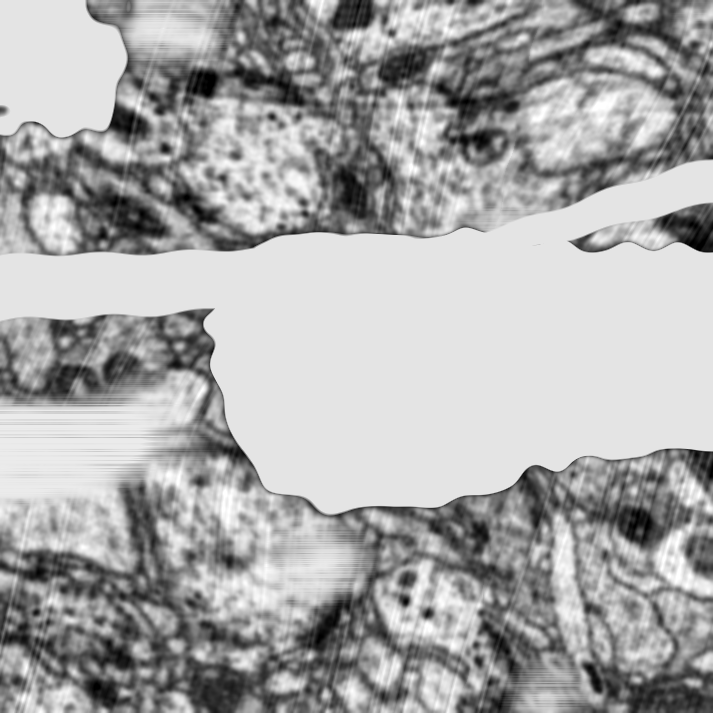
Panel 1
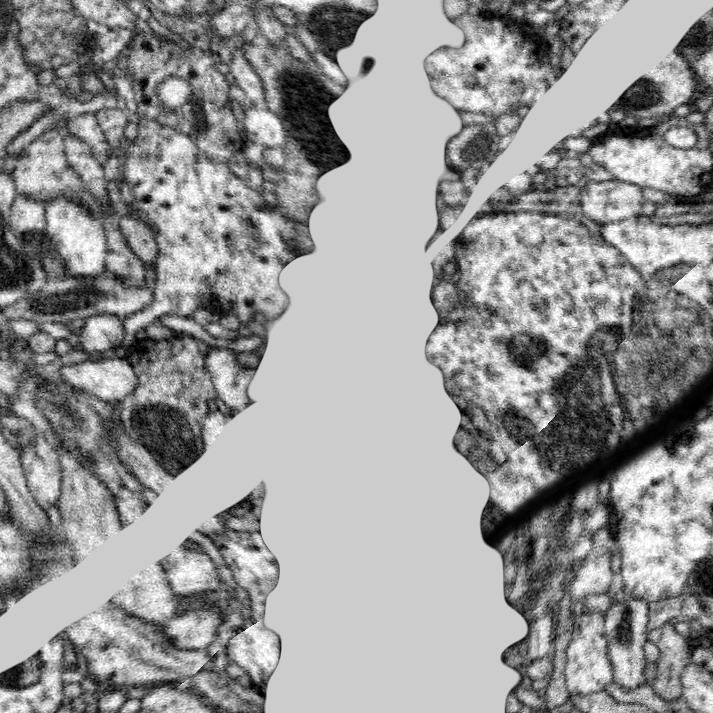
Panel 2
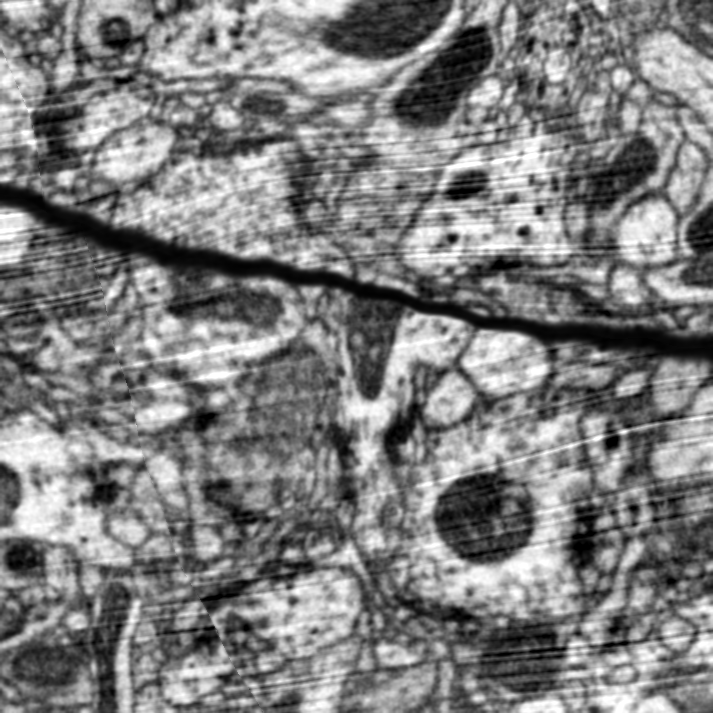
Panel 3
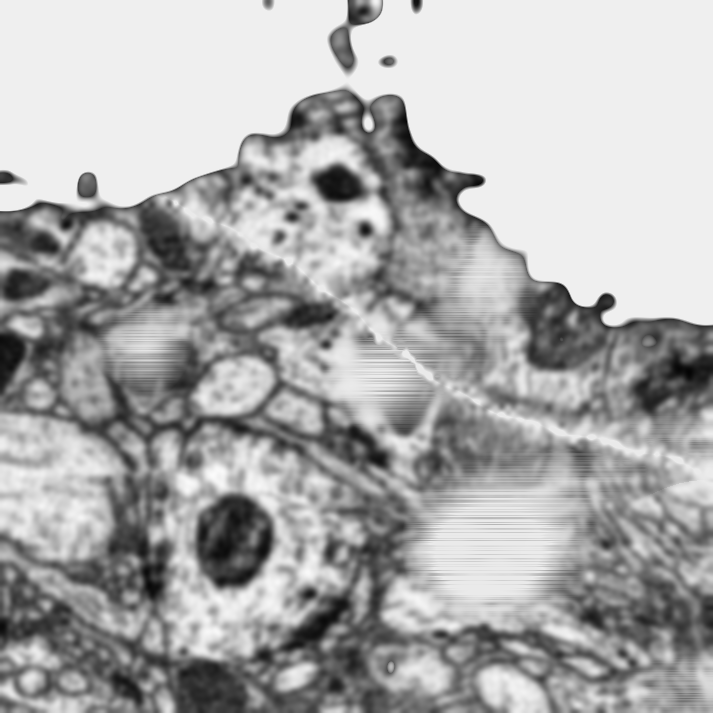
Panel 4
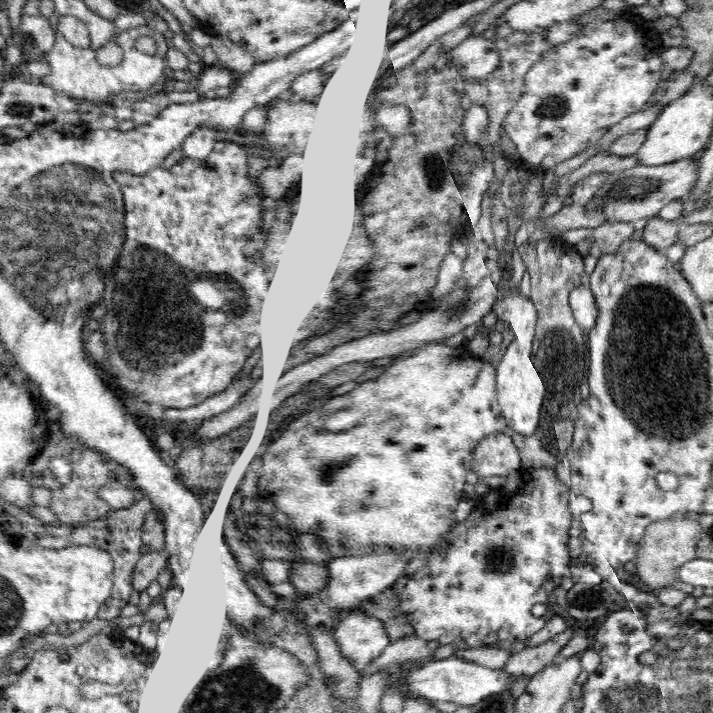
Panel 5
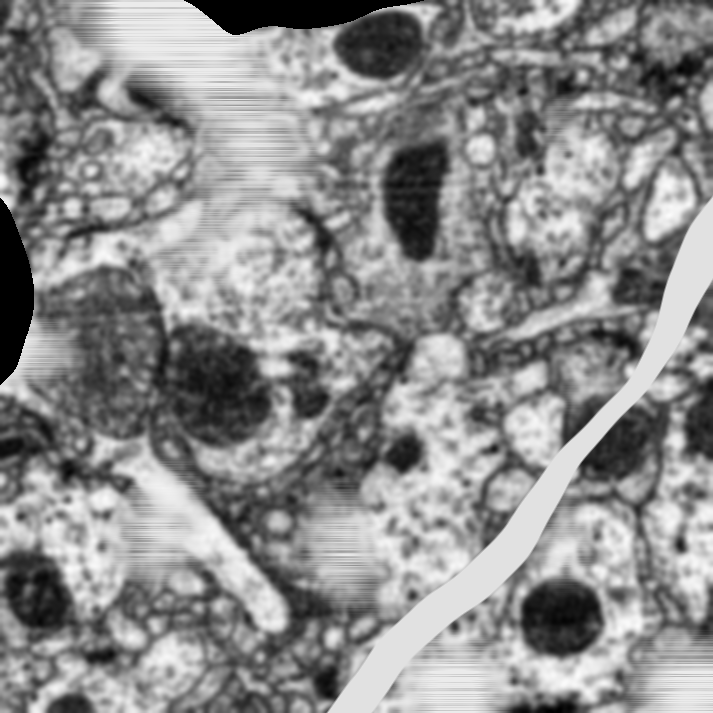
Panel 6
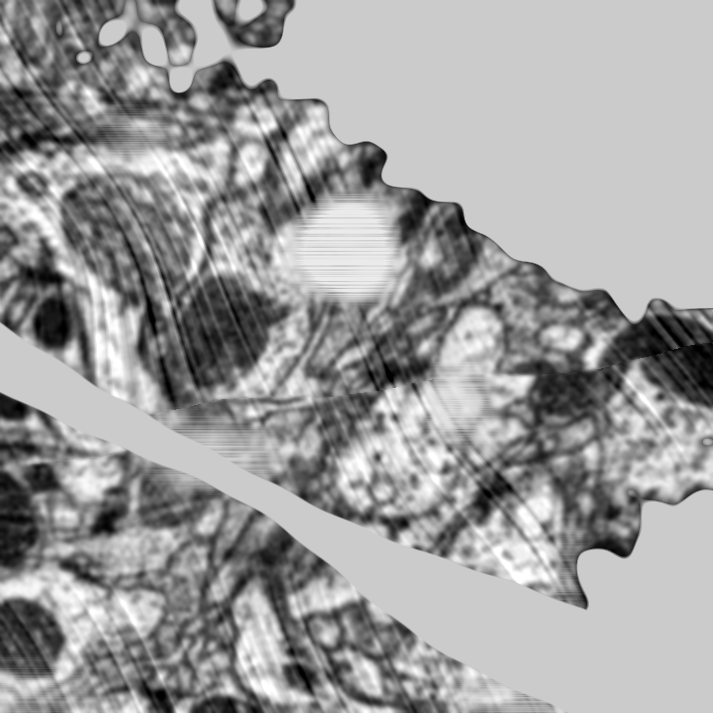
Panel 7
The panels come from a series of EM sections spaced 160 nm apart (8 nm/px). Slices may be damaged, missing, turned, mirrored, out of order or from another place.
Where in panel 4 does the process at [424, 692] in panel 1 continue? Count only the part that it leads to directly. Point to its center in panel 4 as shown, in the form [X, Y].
[522, 704]

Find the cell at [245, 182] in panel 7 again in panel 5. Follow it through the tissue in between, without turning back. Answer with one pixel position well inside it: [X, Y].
[201, 144]

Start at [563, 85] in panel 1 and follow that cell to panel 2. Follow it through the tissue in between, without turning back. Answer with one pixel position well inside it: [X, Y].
[606, 202]

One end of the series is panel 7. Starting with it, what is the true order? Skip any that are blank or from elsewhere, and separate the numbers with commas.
7, 5, 6, 2, 3, 4, 1

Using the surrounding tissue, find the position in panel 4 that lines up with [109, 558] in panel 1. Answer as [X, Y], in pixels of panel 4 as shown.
[128, 561]

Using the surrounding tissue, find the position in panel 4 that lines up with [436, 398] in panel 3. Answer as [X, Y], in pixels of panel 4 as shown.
[306, 421]

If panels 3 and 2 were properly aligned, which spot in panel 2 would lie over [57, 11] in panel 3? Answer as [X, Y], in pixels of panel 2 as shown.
[707, 67]

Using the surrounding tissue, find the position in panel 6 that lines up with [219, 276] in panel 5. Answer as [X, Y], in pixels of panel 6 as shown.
[283, 346]

